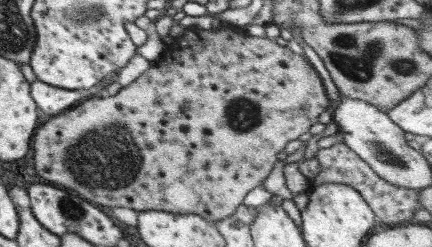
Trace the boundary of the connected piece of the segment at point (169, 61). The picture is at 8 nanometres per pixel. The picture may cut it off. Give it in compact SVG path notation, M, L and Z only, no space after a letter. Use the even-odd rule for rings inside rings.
M218 27L205 30L202 28L185 29L183 33L174 39L173 45L166 47L166 59L161 57L158 61L150 64L150 68L134 79L130 85L122 87L116 95L100 98L94 96L85 99L72 108L60 112L44 121L34 137L32 137L32 151L34 151L34 169L42 179L50 183L58 184L62 189L67 189L94 205L106 205L106 207L127 207L134 211L146 210L165 211L173 214L196 214L205 221L214 223L223 217L228 217L242 204L244 195L261 185L263 179L270 173L272 165L277 160L276 155L284 149L284 145L292 139L298 139L304 135L308 128L318 123L318 115L324 110L329 110L329 100L326 98L320 76L308 63L304 56L290 51L286 46L280 46L274 39L250 37L242 29L235 27ZM198 55L204 55L204 73L200 79L200 73L190 73L190 65L186 61L198 59Z

